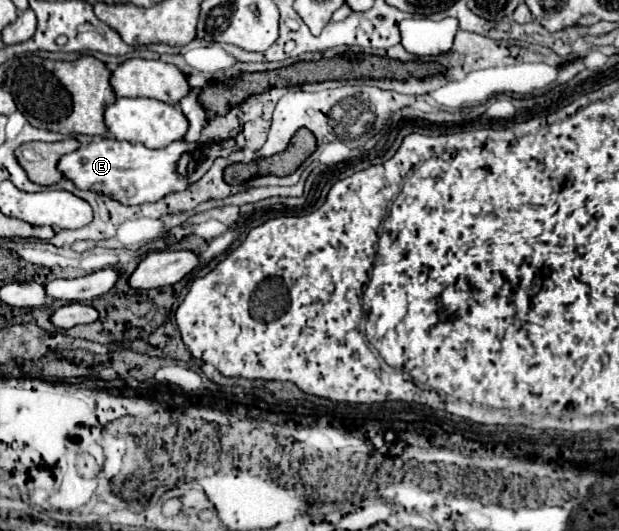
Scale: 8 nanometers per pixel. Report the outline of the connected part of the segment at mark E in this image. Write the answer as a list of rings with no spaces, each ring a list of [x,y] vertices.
[[[115,138],[93,140],[87,146],[59,158],[59,172],[71,180],[81,190],[93,190],[105,194],[125,206],[145,204],[161,200],[163,196],[183,192],[187,186],[195,184],[213,164],[217,156],[227,156],[233,150],[233,140],[213,142],[213,144],[187,144],[185,140],[171,142],[165,148],[151,150],[143,144],[121,142]]]

